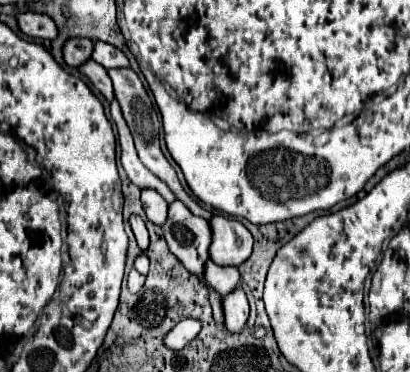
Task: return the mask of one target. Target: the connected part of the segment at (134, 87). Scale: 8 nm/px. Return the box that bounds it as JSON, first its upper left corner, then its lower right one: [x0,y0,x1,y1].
[108,69,212,219]

